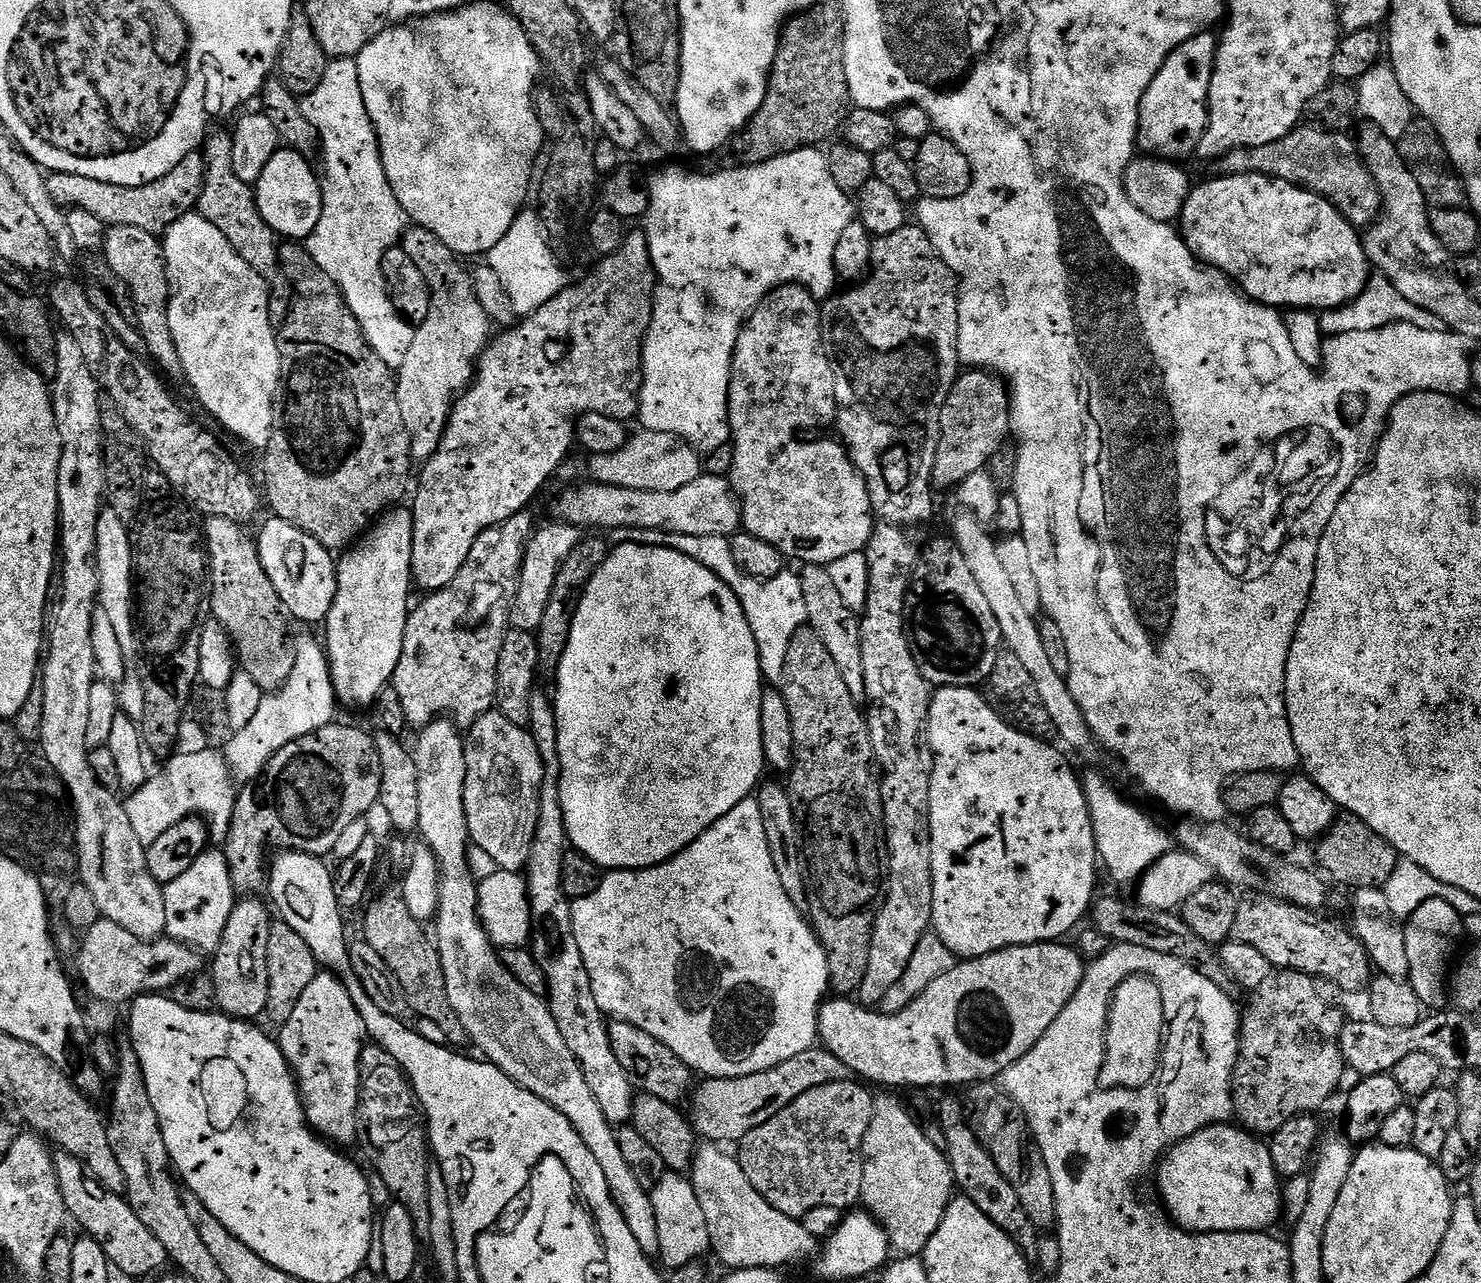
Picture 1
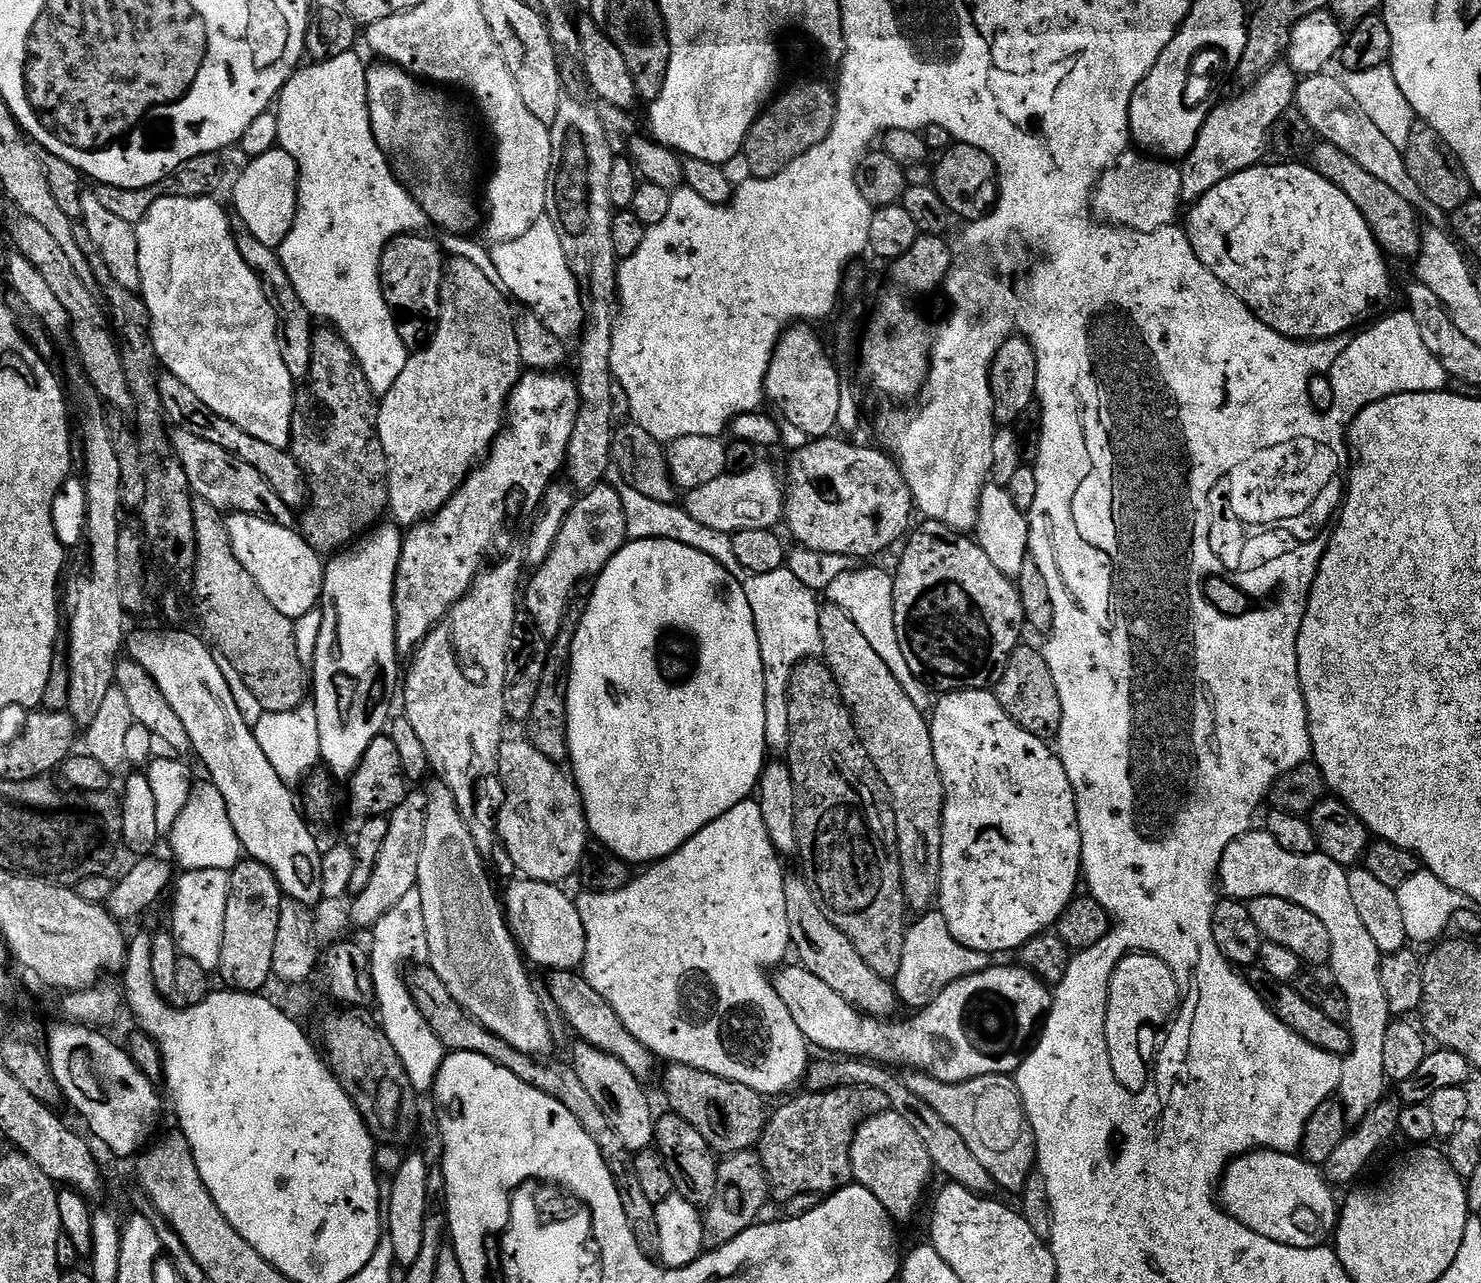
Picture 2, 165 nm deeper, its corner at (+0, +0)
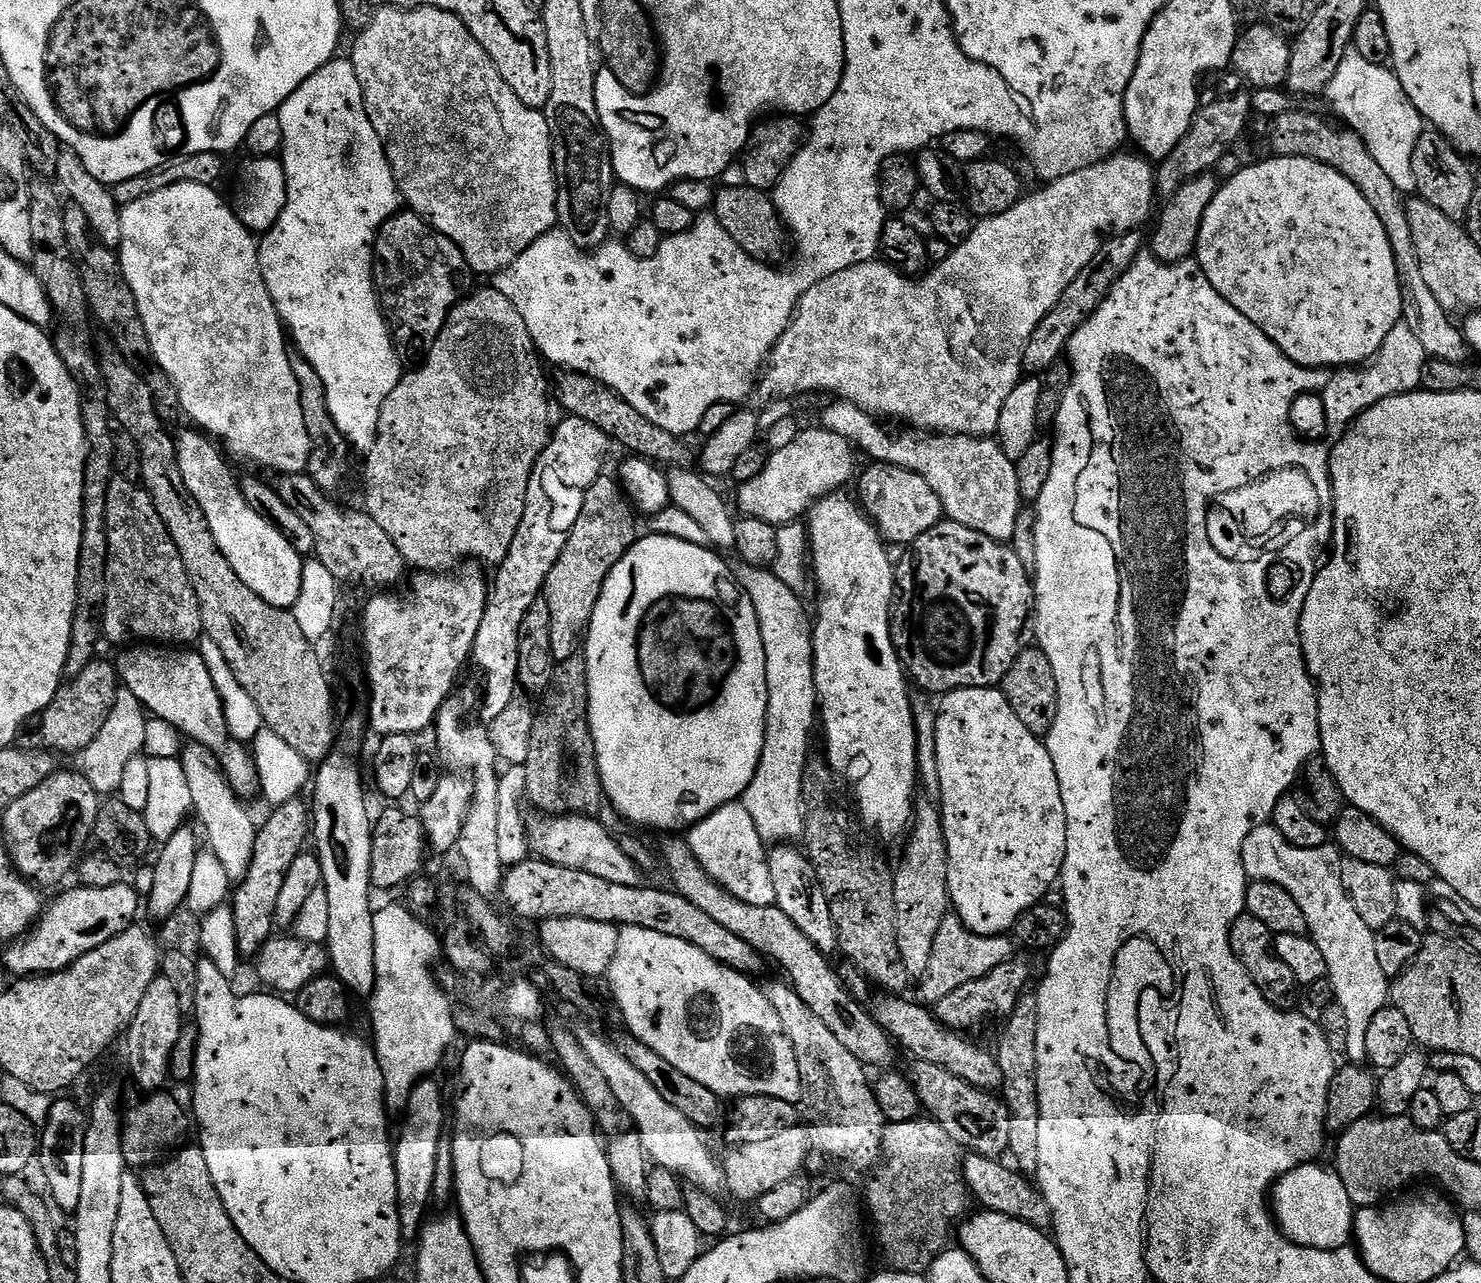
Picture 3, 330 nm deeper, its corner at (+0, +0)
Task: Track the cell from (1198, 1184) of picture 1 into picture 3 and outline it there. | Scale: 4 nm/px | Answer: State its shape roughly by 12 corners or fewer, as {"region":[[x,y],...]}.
{"region":[[1320,1162],[1276,1181],[1270,1207],[1291,1244],[1353,1239],[1342,1178]]}

